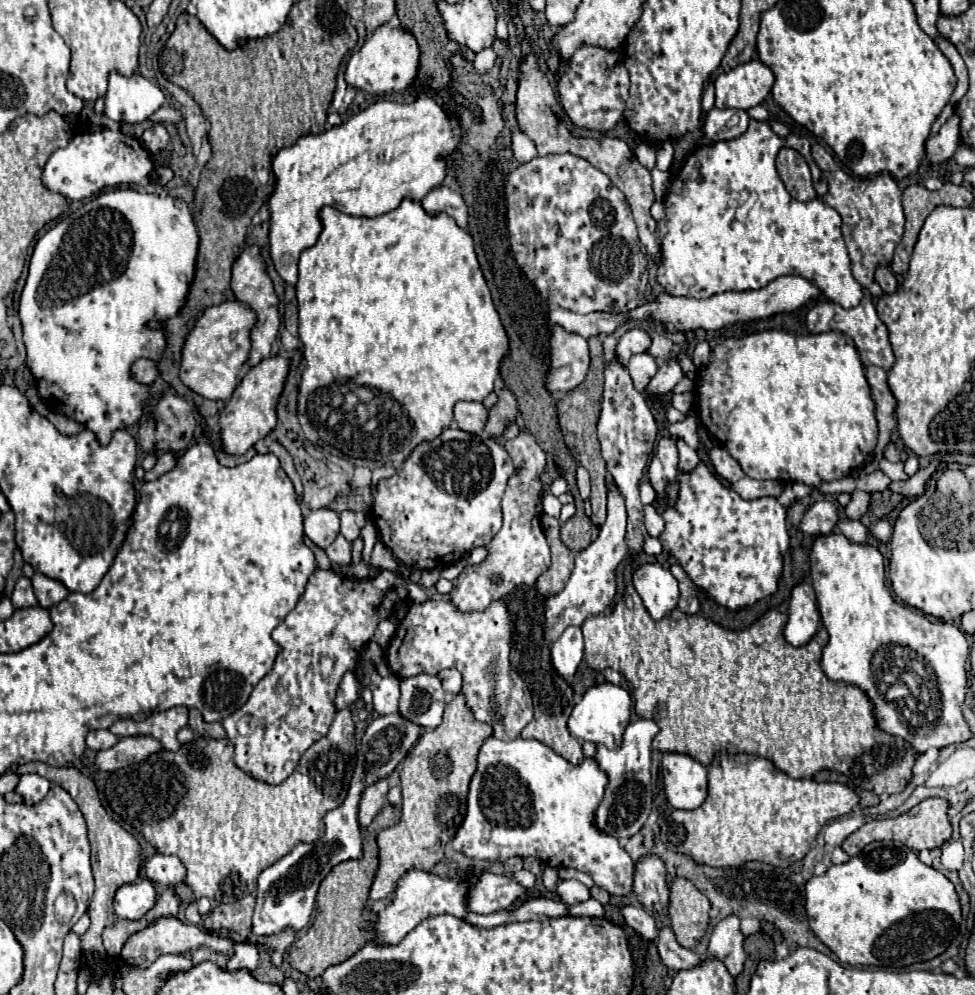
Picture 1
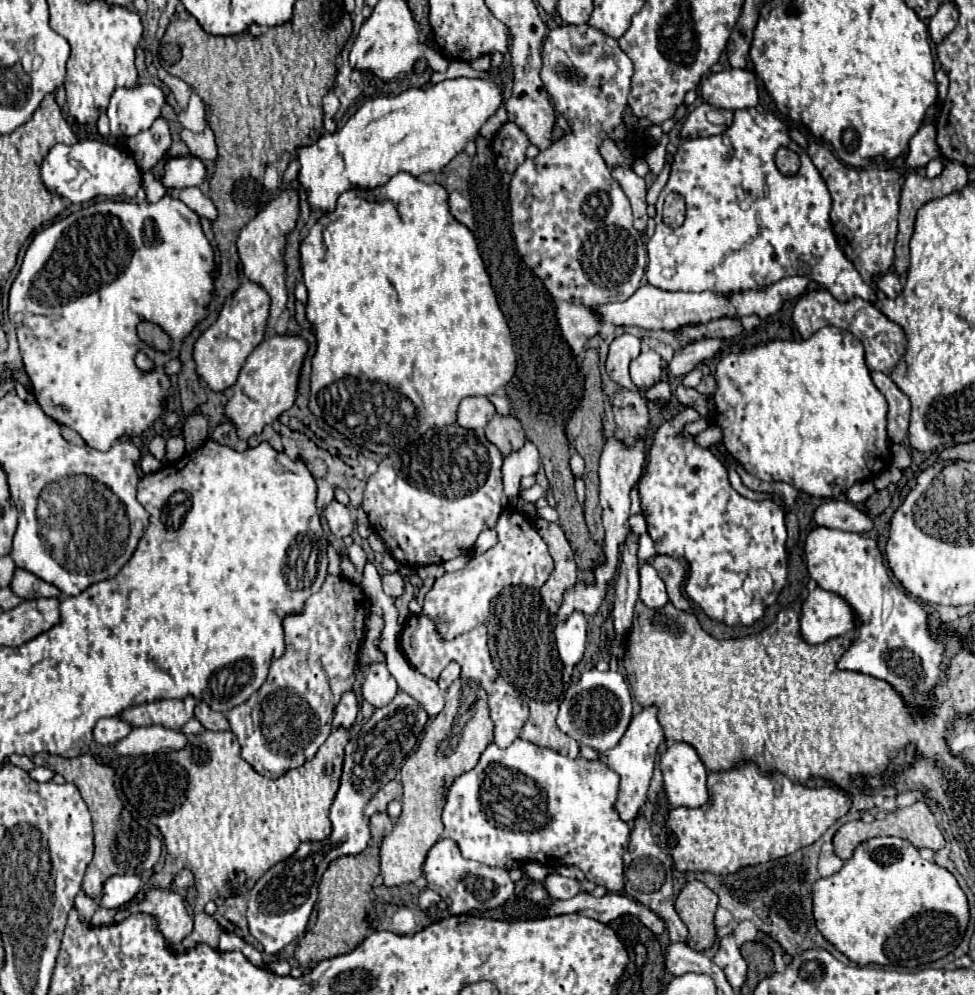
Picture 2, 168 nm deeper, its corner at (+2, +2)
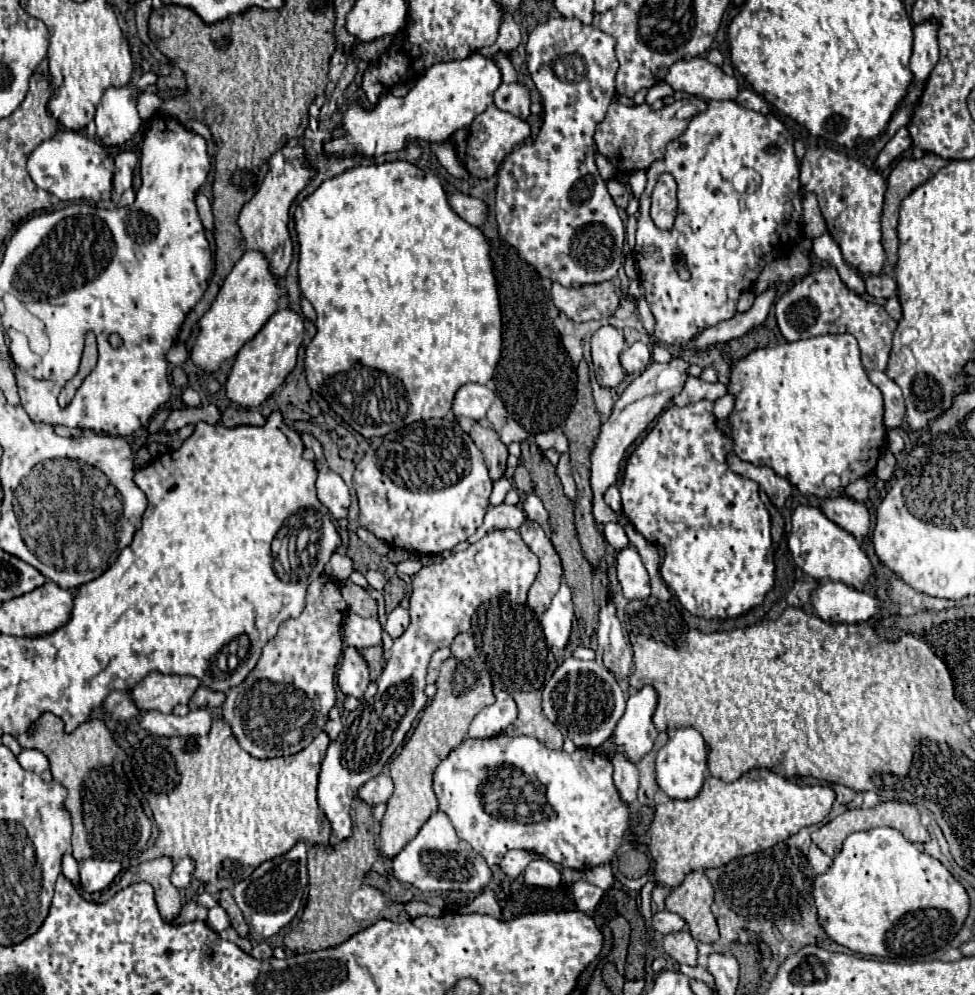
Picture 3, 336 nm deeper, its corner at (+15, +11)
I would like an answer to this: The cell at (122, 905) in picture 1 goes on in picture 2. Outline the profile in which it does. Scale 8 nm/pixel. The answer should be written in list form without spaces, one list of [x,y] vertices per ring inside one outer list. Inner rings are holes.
[[[124,874],[124,876],[108,878],[104,892],[102,892],[100,906],[118,910],[118,908],[126,906],[130,900],[134,900],[140,890],[142,890],[142,880],[138,876]]]

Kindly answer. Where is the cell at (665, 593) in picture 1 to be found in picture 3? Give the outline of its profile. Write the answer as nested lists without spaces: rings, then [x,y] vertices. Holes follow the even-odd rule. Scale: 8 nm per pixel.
[[[625,547],[617,553],[617,579],[627,601],[649,597],[649,575],[635,547]]]

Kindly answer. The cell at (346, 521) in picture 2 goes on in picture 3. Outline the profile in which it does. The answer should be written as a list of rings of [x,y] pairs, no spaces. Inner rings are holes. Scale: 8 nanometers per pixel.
[[[329,469],[319,471],[317,497],[321,497],[323,505],[329,507],[329,511],[333,513],[335,519],[347,517],[347,511],[351,505],[351,495],[349,495],[345,481],[337,473],[333,473]]]

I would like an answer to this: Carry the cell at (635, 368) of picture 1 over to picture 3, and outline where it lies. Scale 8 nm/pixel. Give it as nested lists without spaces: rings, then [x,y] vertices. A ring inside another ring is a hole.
[[[633,343],[621,353],[621,367],[631,375],[641,373],[649,363],[651,363],[651,349],[645,343]]]

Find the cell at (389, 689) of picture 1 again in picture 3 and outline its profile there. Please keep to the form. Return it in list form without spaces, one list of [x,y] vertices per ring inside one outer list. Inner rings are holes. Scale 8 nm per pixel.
[[[347,647],[341,655],[341,663],[337,671],[337,685],[345,695],[351,695],[357,699],[363,697],[369,685],[369,665],[363,659],[363,655],[353,647]]]

